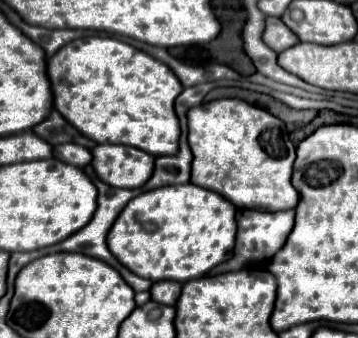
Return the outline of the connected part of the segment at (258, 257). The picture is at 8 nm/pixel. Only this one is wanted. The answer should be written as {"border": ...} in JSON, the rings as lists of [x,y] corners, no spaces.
{"border":[[[239,209],[237,211],[237,245],[235,255],[225,263],[227,271],[243,269],[249,261],[269,261],[289,237],[295,223],[295,209],[291,211],[257,211],[257,209]]]}

